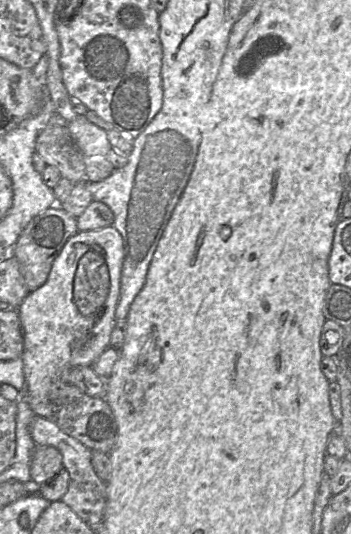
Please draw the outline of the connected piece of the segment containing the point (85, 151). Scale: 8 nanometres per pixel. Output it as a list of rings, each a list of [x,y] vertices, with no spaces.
[[[77,116],[69,122],[68,129],[84,157],[106,156],[111,149],[106,131],[90,123],[85,116]]]

